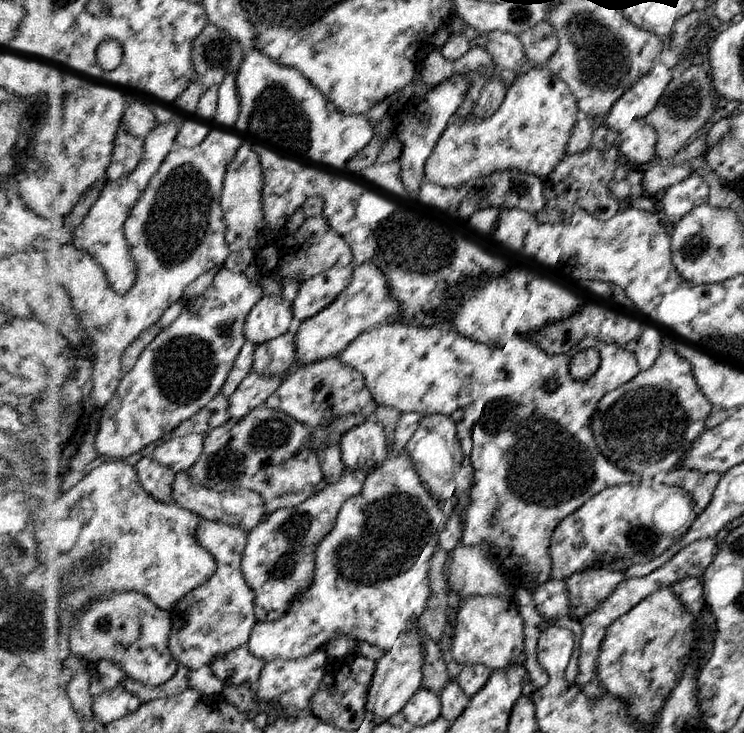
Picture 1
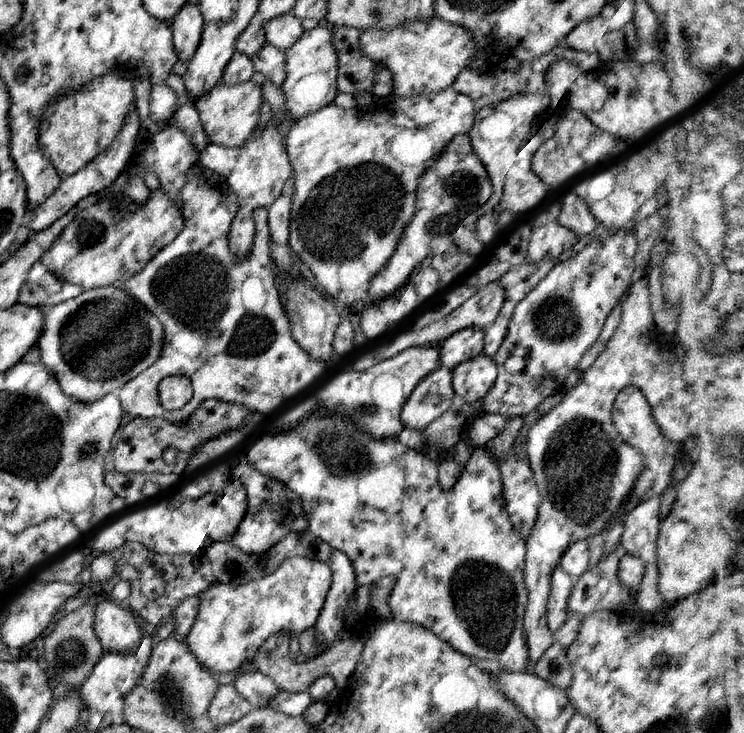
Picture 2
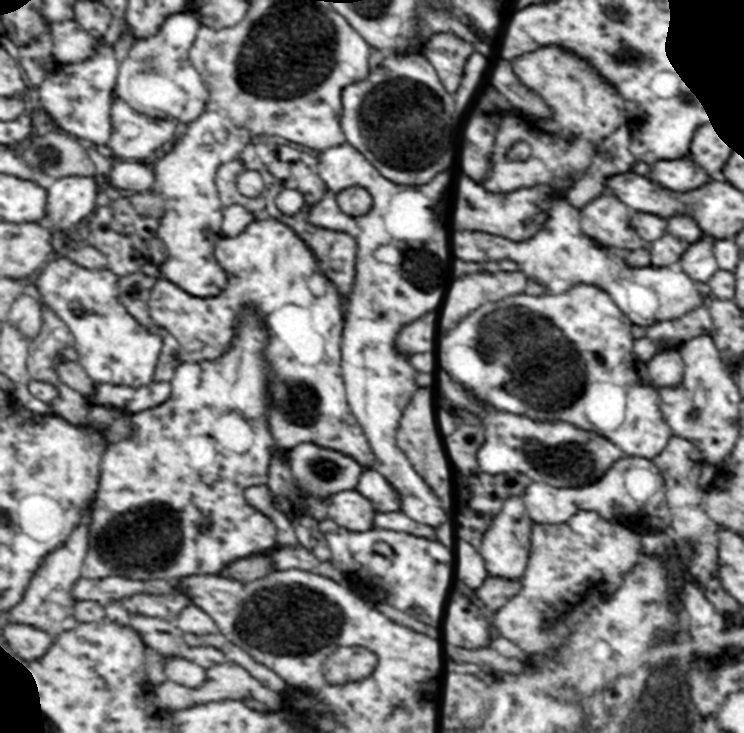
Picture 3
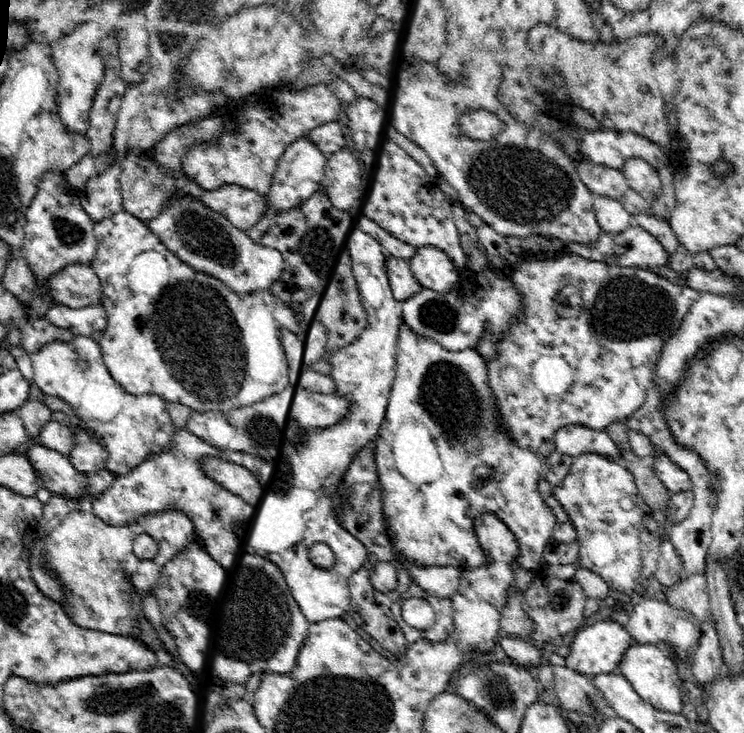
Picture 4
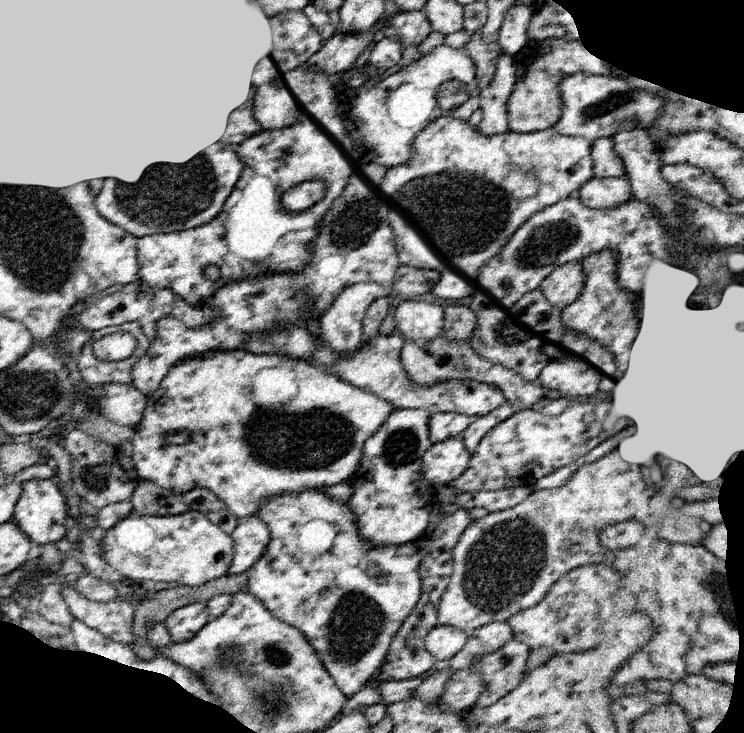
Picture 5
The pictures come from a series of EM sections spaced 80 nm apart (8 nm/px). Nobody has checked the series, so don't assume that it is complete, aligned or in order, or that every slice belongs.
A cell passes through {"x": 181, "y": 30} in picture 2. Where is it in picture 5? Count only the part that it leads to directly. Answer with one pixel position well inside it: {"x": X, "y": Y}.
{"x": 361, "y": 9}

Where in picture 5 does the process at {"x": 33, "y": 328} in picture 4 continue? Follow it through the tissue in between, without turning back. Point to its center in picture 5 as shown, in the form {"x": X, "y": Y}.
{"x": 484, "y": 54}

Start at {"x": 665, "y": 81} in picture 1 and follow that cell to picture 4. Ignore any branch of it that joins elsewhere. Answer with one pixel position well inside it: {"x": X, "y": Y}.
{"x": 652, "y": 673}

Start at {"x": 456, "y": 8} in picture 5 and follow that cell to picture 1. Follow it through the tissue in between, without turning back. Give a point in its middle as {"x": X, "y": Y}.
{"x": 425, "y": 708}

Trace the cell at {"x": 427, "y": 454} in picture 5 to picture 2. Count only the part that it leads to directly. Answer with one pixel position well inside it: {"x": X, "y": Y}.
{"x": 469, "y": 379}

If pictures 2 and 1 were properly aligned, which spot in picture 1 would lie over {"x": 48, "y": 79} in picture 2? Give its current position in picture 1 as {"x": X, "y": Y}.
{"x": 666, "y": 687}

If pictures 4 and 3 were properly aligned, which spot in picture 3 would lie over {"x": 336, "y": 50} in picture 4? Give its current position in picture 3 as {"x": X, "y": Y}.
{"x": 511, "y": 681}

